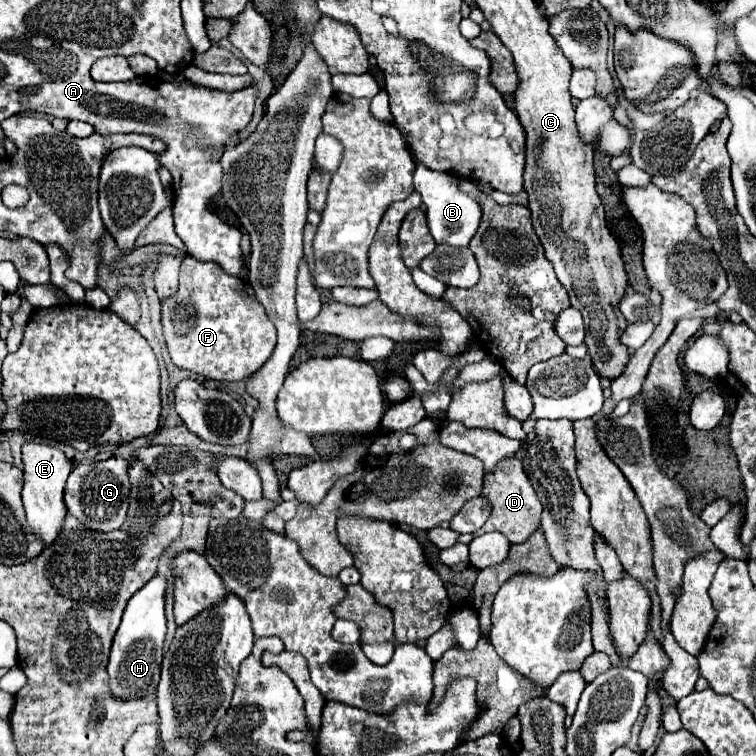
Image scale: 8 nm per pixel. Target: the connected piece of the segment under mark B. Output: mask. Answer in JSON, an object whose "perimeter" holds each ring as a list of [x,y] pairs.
{"perimeter":[[[418,164],[416,172],[414,172],[414,188],[416,188],[416,192],[420,192],[422,202],[428,208],[428,212],[426,212],[428,228],[430,228],[430,234],[434,236],[436,244],[468,246],[472,236],[476,234],[476,228],[480,226],[482,208],[474,198],[460,192],[458,180],[454,176],[448,176],[444,172],[436,172],[436,170],[424,168],[424,164]]]}

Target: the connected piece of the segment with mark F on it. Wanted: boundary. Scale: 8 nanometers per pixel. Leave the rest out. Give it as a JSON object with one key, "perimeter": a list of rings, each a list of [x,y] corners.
{"perimeter":[[[186,256],[180,266],[180,286],[176,296],[162,300],[162,326],[172,362],[178,368],[196,372],[210,380],[236,382],[250,378],[264,366],[276,346],[276,328],[268,320],[262,304],[256,300],[252,286],[242,278],[226,274],[218,264],[200,262],[192,256]]]}

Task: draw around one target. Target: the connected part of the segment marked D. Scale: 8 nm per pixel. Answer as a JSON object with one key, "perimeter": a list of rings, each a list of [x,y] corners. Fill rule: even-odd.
{"perimeter":[[[510,458],[510,460],[500,462],[496,466],[496,470],[492,472],[492,476],[488,474],[484,478],[482,494],[492,504],[492,514],[490,514],[488,522],[478,530],[478,534],[486,534],[486,532],[496,530],[496,532],[502,532],[512,544],[520,544],[520,542],[528,540],[532,536],[532,532],[536,532],[540,528],[542,504],[540,504],[538,496],[536,496],[532,484],[528,482],[518,458]]]}

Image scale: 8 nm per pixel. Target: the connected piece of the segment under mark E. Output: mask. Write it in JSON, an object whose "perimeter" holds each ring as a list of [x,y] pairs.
{"perimeter":[[[26,442],[22,446],[22,462],[24,462],[22,500],[24,500],[24,508],[26,508],[28,530],[38,540],[42,540],[44,548],[48,548],[60,534],[60,528],[64,526],[64,516],[66,516],[64,486],[66,486],[66,478],[72,470],[72,464],[66,460],[66,456],[56,446],[48,446],[48,444],[40,444],[40,442]]]}

